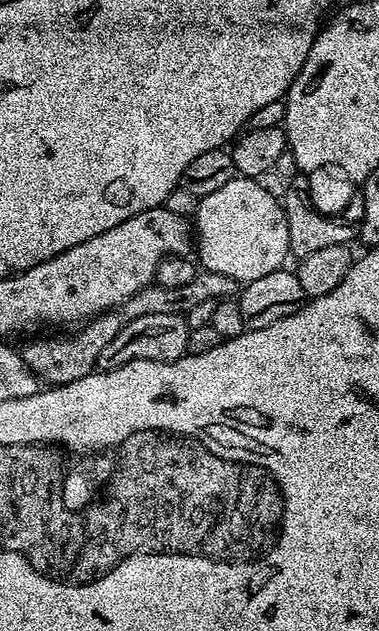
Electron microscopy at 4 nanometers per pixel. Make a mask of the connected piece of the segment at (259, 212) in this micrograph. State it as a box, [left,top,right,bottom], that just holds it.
[194,175,290,283]

